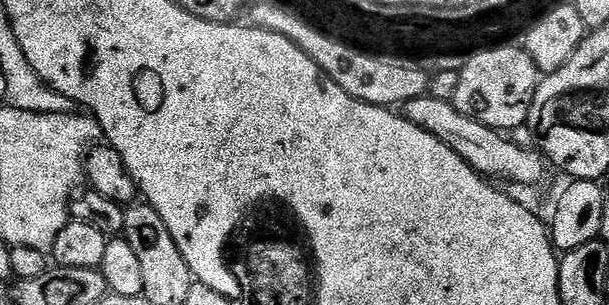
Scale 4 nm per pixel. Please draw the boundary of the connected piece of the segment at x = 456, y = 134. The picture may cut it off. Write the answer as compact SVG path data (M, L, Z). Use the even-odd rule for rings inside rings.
M430 93L403 104L403 114L407 121L411 121L411 125L427 129L427 133L431 133L431 137L439 137L439 141L443 141L447 149L455 149L455 153L459 153L459 157L463 157L463 161L467 161L467 165L471 165L471 169L475 169L479 175L492 177L494 180L506 179L521 187L537 187L551 172L551 164L540 150L532 151L529 147L512 143L509 140L512 138L475 121L475 117L467 117L467 113L459 113L452 102L440 100Z

